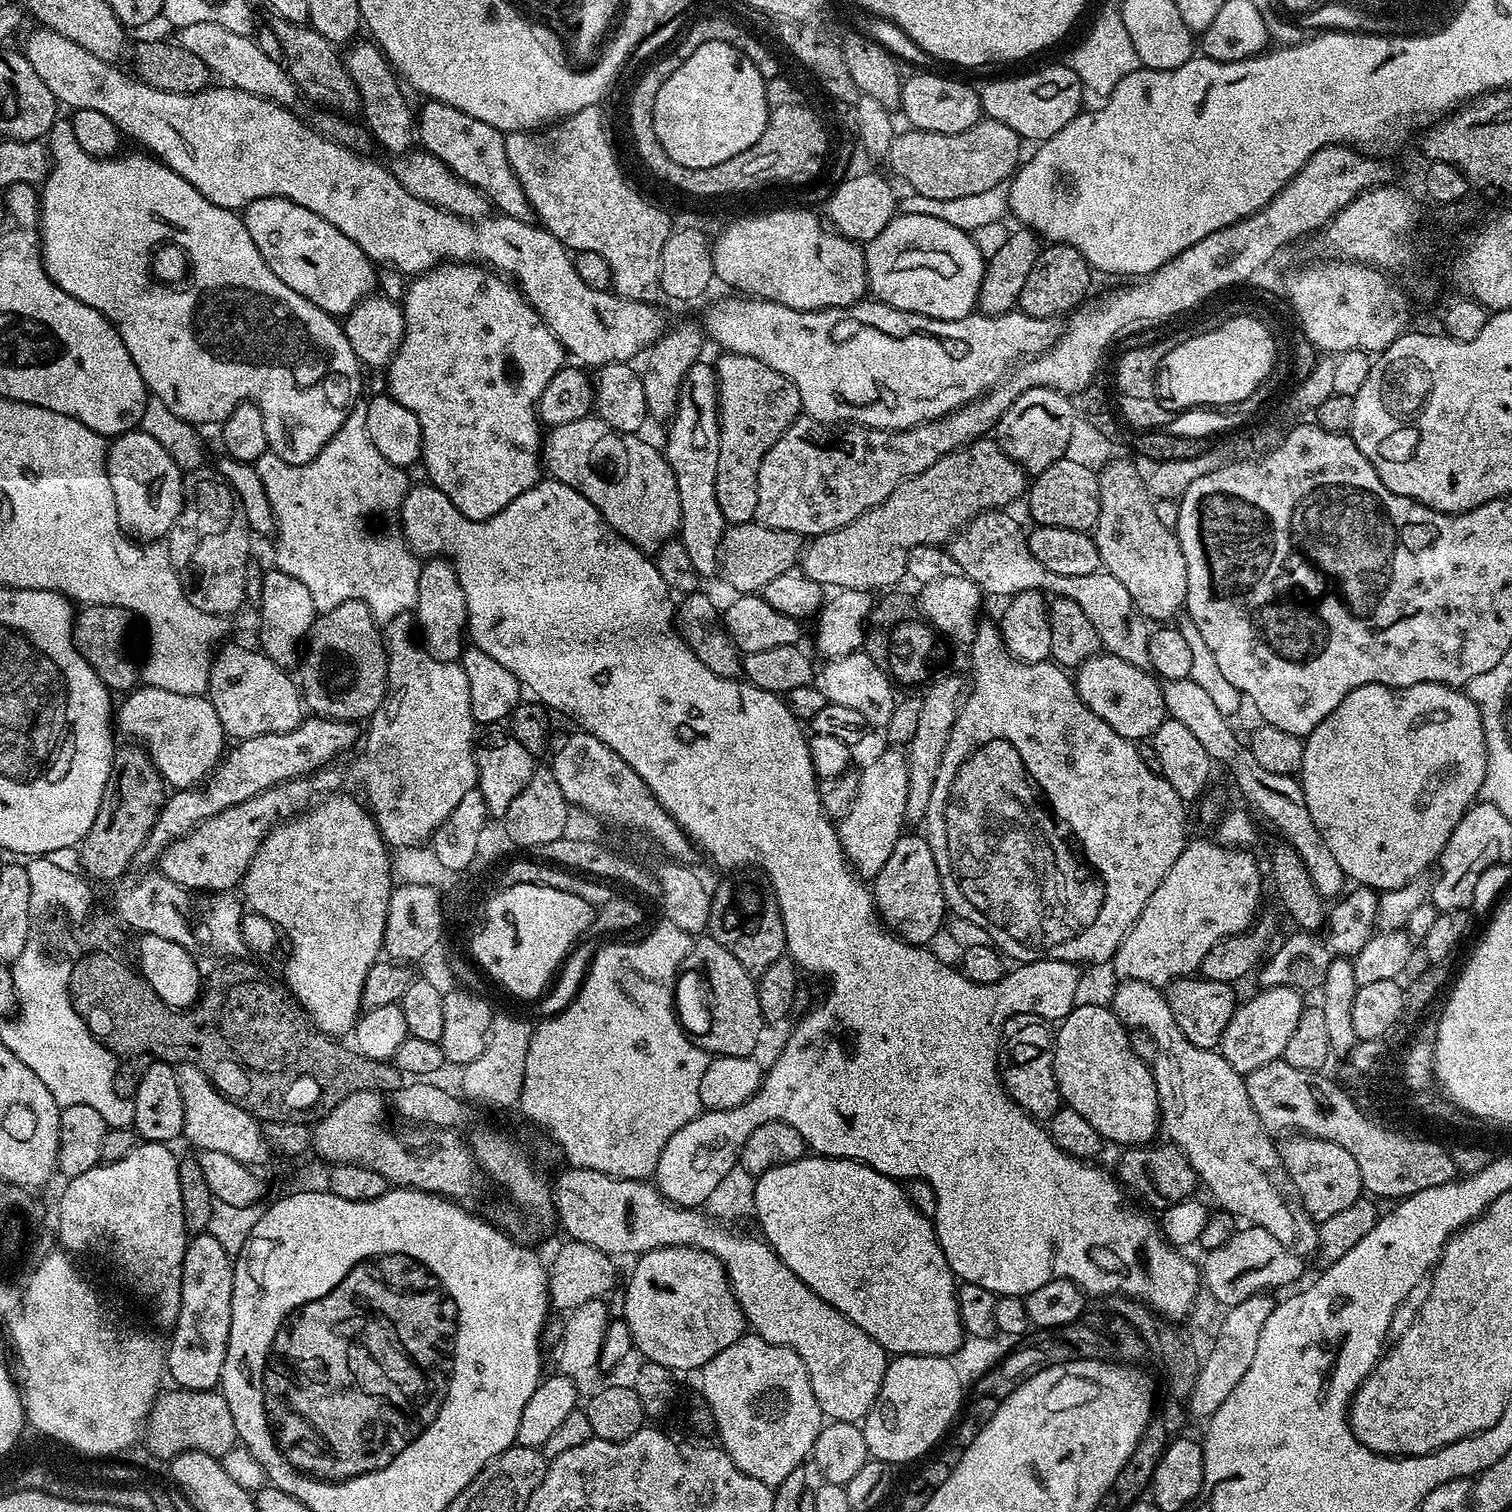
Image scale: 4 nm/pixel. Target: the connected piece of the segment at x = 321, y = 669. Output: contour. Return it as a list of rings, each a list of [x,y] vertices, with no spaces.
[[[351,600],[342,602],[342,606],[334,606],[334,610],[319,613],[308,631],[306,647],[298,664],[299,672],[302,704],[311,715],[325,716],[327,720],[367,721],[384,701],[384,691],[388,688],[388,655],[384,649],[381,625],[372,611],[362,602]]]

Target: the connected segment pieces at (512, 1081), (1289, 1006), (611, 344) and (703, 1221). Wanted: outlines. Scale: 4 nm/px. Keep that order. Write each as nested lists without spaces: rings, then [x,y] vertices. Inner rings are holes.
[[[497,1013],[492,1019],[486,1050],[461,1071],[461,1093],[467,1099],[472,1098],[494,1106],[517,1105],[525,1081],[526,1053],[530,1046],[533,1027],[532,1022]]]
[[[1276,985],[1273,988],[1263,987],[1258,992],[1257,996],[1250,997],[1245,1004],[1243,1001],[1237,1007],[1218,1045],[1220,1055],[1241,1074],[1258,1070],[1258,1066],[1266,1066],[1266,1062],[1283,1057],[1286,1041],[1290,1034],[1294,1034],[1294,1026],[1298,1026],[1298,1018],[1306,1007],[1305,997],[1295,988]]]
[[[37,27],[35,31],[29,34],[28,41],[22,45],[22,51],[24,57],[30,62],[30,66],[34,66],[38,78],[42,78],[42,82],[46,82],[46,87],[50,90],[50,94],[54,94],[56,101],[61,105],[69,104],[69,109],[72,110],[85,108],[86,110],[98,110],[101,114],[106,114],[106,118],[110,118],[110,122],[114,122],[116,129],[127,139],[129,136],[130,139],[137,140],[144,147],[141,149],[147,150],[161,164],[166,165],[167,168],[172,168],[182,178],[186,178],[186,182],[190,182],[190,186],[194,186],[194,190],[198,190],[198,194],[202,194],[207,200],[214,202],[214,206],[243,210],[250,202],[254,202],[258,198],[270,198],[271,196],[281,196],[290,202],[298,202],[298,206],[306,206],[306,210],[314,210],[314,214],[326,218],[326,222],[330,222],[338,230],[342,230],[342,234],[346,234],[346,238],[350,238],[350,242],[357,244],[377,265],[396,268],[399,272],[405,274],[429,272],[431,268],[437,268],[439,264],[445,262],[479,262],[481,265],[487,266],[489,269],[495,270],[497,273],[515,281],[529,306],[540,315],[542,322],[546,322],[546,326],[550,326],[550,330],[556,335],[561,346],[564,347],[565,353],[571,359],[573,356],[576,359],[573,361],[579,362],[581,365],[589,366],[588,364],[592,364],[593,369],[600,368],[604,364],[623,364],[635,361],[636,355],[639,357],[641,353],[651,348],[652,343],[660,339],[666,331],[663,314],[654,305],[648,304],[649,302],[627,300],[616,295],[615,291],[603,292],[602,290],[594,290],[594,286],[586,286],[586,282],[582,282],[582,278],[578,278],[576,266],[569,249],[565,248],[563,242],[558,238],[554,238],[554,234],[550,234],[548,229],[543,226],[537,226],[535,223],[526,220],[515,220],[503,214],[492,214],[478,221],[463,220],[461,216],[450,214],[422,198],[414,198],[414,194],[410,194],[410,190],[406,190],[400,185],[398,178],[392,173],[391,167],[384,165],[383,168],[378,161],[367,160],[366,157],[359,156],[356,150],[351,147],[337,144],[336,141],[325,136],[324,133],[316,131],[311,123],[303,124],[292,113],[293,109],[291,107],[275,104],[272,100],[258,98],[246,90],[238,90],[227,86],[209,86],[203,92],[195,92],[194,94],[174,94],[166,90],[158,90],[148,84],[143,84],[138,78],[133,78],[131,75],[128,77],[122,69],[116,68],[120,66],[90,54],[90,50],[82,50],[82,46],[78,46],[78,42],[70,42],[70,38],[62,38],[62,34],[58,34],[54,30]]]
[[[564,1166],[556,1180],[554,1176],[551,1185],[554,1216],[558,1224],[569,1232],[567,1235],[578,1242],[586,1242],[613,1258],[632,1255],[635,1257],[655,1248],[674,1246],[697,1248],[714,1254],[714,1258],[722,1262],[747,1327],[766,1342],[790,1348],[798,1354],[798,1358],[802,1358],[806,1374],[810,1378],[810,1386],[814,1390],[814,1398],[821,1413],[829,1421],[855,1424],[863,1421],[864,1415],[872,1409],[882,1386],[882,1378],[888,1369],[889,1353],[884,1351],[884,1347],[877,1340],[870,1338],[870,1334],[850,1322],[850,1318],[830,1306],[830,1302],[818,1298],[818,1294],[814,1294],[814,1290],[810,1290],[810,1286],[806,1286],[806,1282],[802,1282],[802,1278],[798,1278],[798,1274],[794,1274],[794,1270],[790,1270],[790,1266],[786,1266],[786,1262],[782,1262],[782,1258],[778,1258],[778,1254],[763,1239],[755,1235],[739,1236],[726,1225],[719,1224],[714,1217],[707,1216],[700,1208],[680,1208],[677,1204],[671,1204],[656,1189],[655,1183],[648,1180],[623,1180],[610,1174],[602,1174],[598,1170]]]

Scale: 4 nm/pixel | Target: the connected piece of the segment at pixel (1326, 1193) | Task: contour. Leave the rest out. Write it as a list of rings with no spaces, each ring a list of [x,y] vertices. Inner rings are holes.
[[[1292,1134],[1281,1139],[1278,1147],[1280,1160],[1290,1174],[1294,1186],[1298,1186],[1304,1209],[1311,1214],[1313,1220],[1319,1222],[1331,1218],[1346,1210],[1346,1206],[1354,1206],[1354,1202],[1361,1199],[1364,1183],[1360,1177],[1358,1162],[1354,1162],[1354,1158],[1347,1150],[1342,1150],[1342,1146],[1326,1142],[1317,1136]]]

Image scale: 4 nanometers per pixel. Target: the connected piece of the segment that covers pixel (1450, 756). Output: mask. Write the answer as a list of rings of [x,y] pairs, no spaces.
[[[1367,684],[1350,690],[1350,694],[1346,694],[1346,698],[1342,698],[1342,702],[1338,702],[1338,706],[1334,706],[1334,710],[1326,714],[1326,718],[1322,718],[1322,722],[1318,722],[1318,726],[1314,726],[1312,733],[1304,740],[1298,781],[1304,790],[1310,817],[1344,875],[1357,885],[1375,888],[1377,893],[1382,893],[1398,886],[1406,886],[1410,881],[1423,877],[1423,872],[1439,861],[1454,826],[1458,826],[1458,822],[1467,814],[1469,808],[1477,803],[1480,787],[1486,778],[1487,765],[1488,751],[1482,730],[1482,718],[1478,714],[1478,706],[1468,697],[1467,691],[1450,688],[1446,684],[1415,684],[1405,688]]]

